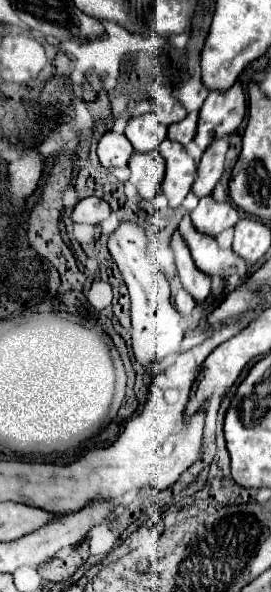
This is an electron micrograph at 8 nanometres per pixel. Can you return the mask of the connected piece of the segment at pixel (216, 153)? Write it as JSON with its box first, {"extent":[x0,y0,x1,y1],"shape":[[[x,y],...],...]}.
{"extent":[191,139,229,199],"shape":[[[217,139],[209,149],[203,153],[199,167],[197,167],[197,177],[191,187],[191,191],[201,199],[211,195],[215,183],[223,175],[223,165],[225,165],[225,153],[229,149],[229,139]]]}

